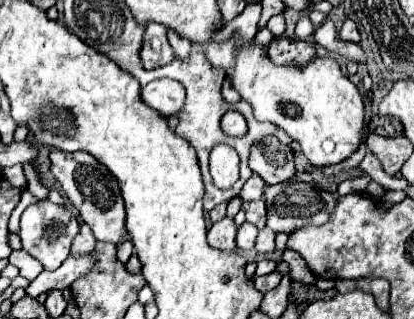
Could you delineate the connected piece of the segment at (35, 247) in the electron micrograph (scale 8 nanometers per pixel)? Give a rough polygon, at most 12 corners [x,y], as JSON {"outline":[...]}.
{"outline":[[51,201],[27,207],[23,249],[55,271],[69,257],[79,223]]}

